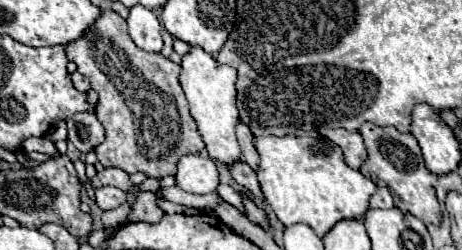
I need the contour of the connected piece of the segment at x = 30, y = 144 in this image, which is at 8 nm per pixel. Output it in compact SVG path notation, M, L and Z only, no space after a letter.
M27 138L25 142L23 142L23 150L33 150L33 152L43 152L43 154L47 154L49 158L59 158L61 154L57 152L57 148L55 148L55 144L49 140L49 138Z

